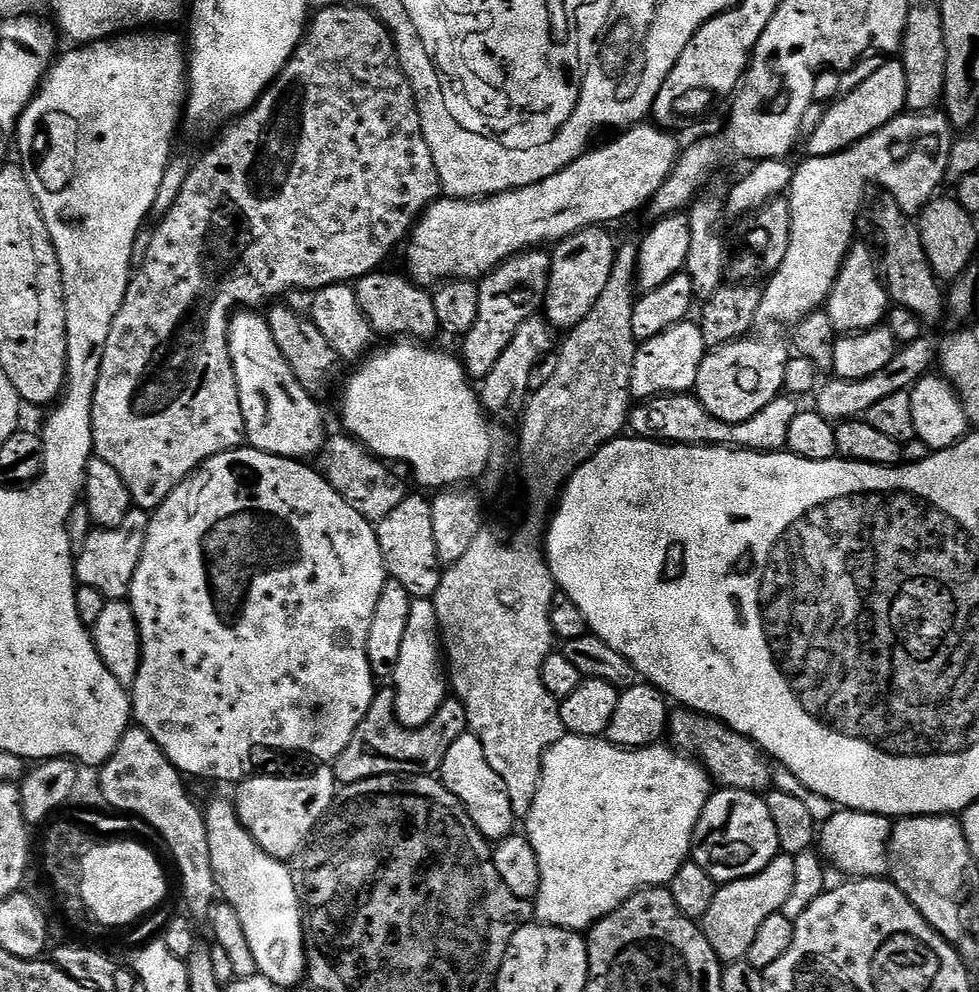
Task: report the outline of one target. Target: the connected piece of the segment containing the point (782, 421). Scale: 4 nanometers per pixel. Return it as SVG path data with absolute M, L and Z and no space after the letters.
M665 394L637 403L631 409L627 427L633 428L642 440L659 440L661 444L698 444L701 446L723 446L749 452L779 452L788 443L790 422L794 422L798 411L797 401L781 394L770 401L754 418L746 422L731 424L711 416L702 402L692 394Z

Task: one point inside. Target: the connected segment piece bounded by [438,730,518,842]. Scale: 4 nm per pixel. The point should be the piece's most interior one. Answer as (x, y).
(465, 771)

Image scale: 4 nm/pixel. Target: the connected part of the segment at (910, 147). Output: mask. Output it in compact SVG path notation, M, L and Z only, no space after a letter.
M929 110L926 112L912 112L911 114L901 114L894 117L894 119L886 122L878 130L874 130L869 136L862 137L860 141L851 147L844 149L838 153L832 153L829 156L808 156L799 165L795 165L795 172L792 178L791 187L786 192L786 199L788 201L788 209L790 210L790 246L786 250L786 258L782 258L782 262L777 266L775 272L767 277L766 283L763 285L760 293L760 305L756 307L757 317L762 321L765 320L768 324L788 324L787 326L795 326L800 319L810 312L817 311L827 301L829 294L832 293L834 282L838 278L840 268L844 264L844 258L848 254L849 248L854 243L852 235L856 232L856 215L860 212L860 207L864 204L864 191L867 190L868 184L877 184L880 188L885 188L889 192L891 199L898 207L904 212L909 214L919 214L923 212L924 208L929 202L937 195L936 192L940 188L940 183L945 183L948 175L948 159L950 158L950 150L952 149L952 140L950 137L953 135L953 128L948 123L947 116L940 110Z

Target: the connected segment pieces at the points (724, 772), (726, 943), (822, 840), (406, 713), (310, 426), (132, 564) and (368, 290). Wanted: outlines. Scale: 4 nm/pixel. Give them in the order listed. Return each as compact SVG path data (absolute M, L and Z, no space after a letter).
M691 710L676 711L667 719L666 732L667 735L672 735L671 743L679 751L695 757L720 788L737 788L743 792L760 794L771 785L772 768L769 761L765 753L748 737L738 735L719 720L713 720L711 716L702 716Z
M779 853L756 875L732 880L721 885L700 925L711 949L722 964L732 964L745 959L758 926L770 916L781 911L788 900L795 881L795 857Z
M840 808L821 825L818 832L818 848L821 855L847 877L881 879L889 873L887 849L892 826L893 821L887 816Z
M413 599L410 616L406 621L406 634L402 637L402 650L398 653L398 666L390 678L394 689L396 720L404 728L421 728L438 714L450 696L450 681L446 675L446 660L442 655L440 623L435 603L431 599Z
M256 310L237 311L228 321L228 349L230 362L234 366L234 378L238 382L238 402L242 402L247 443L266 454L288 456L292 460L307 461L315 457L323 449L326 439L324 412L316 405L317 397L307 392L294 378L290 362L286 362L282 350L278 350L278 342L274 342L274 334L270 334L267 319Z
M133 510L128 514L127 523L140 528L139 530L132 528L127 532L127 527L124 526L92 530L92 533L85 538L84 545L81 548L79 545L74 556L77 581L85 588L98 590L98 594L102 594L105 601L124 600L144 549L144 532L141 530L147 529L149 519L147 511Z
M377 270L361 280L355 281L358 306L370 322L377 337L411 338L416 342L428 342L432 335L440 332L438 314L434 310L433 293L427 287L417 284L407 275Z

